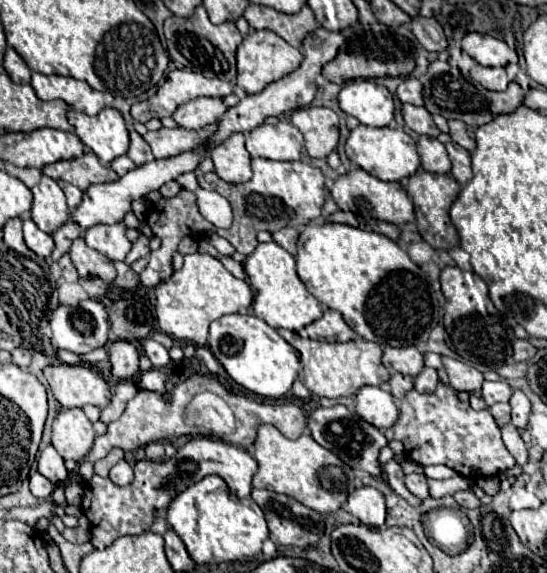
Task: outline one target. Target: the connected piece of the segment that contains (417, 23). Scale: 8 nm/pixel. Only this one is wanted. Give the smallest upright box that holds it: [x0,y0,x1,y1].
[413,17,447,51]

